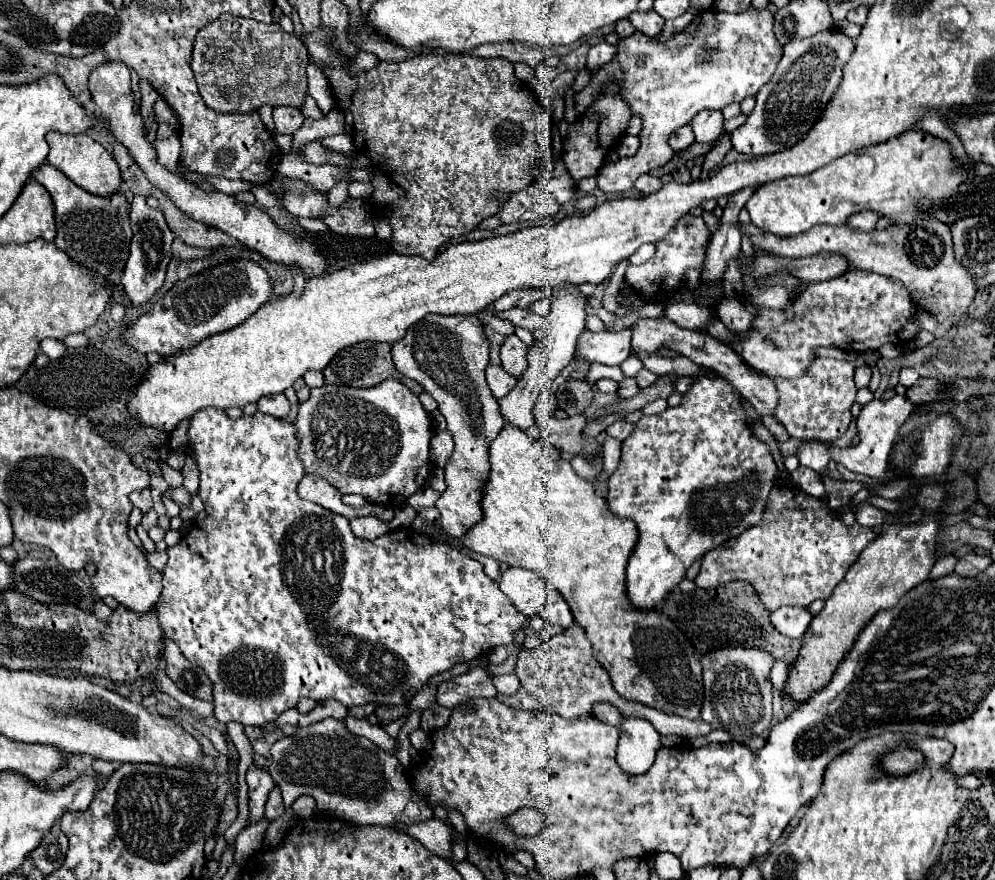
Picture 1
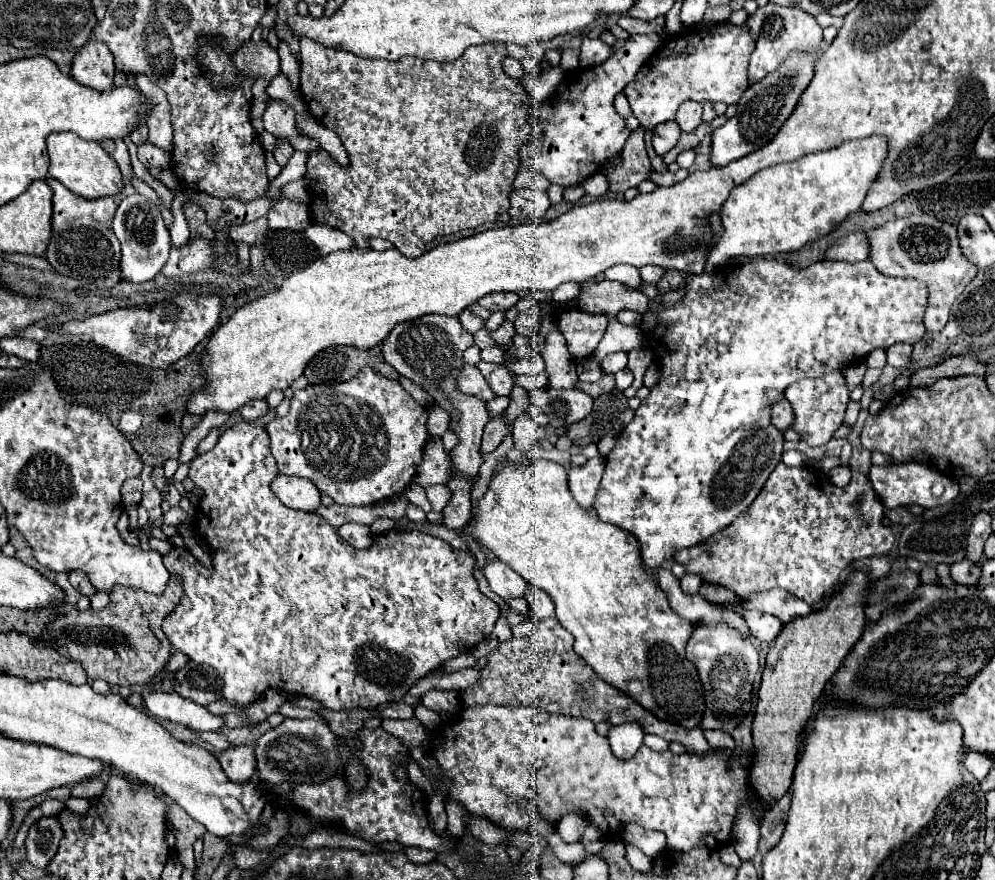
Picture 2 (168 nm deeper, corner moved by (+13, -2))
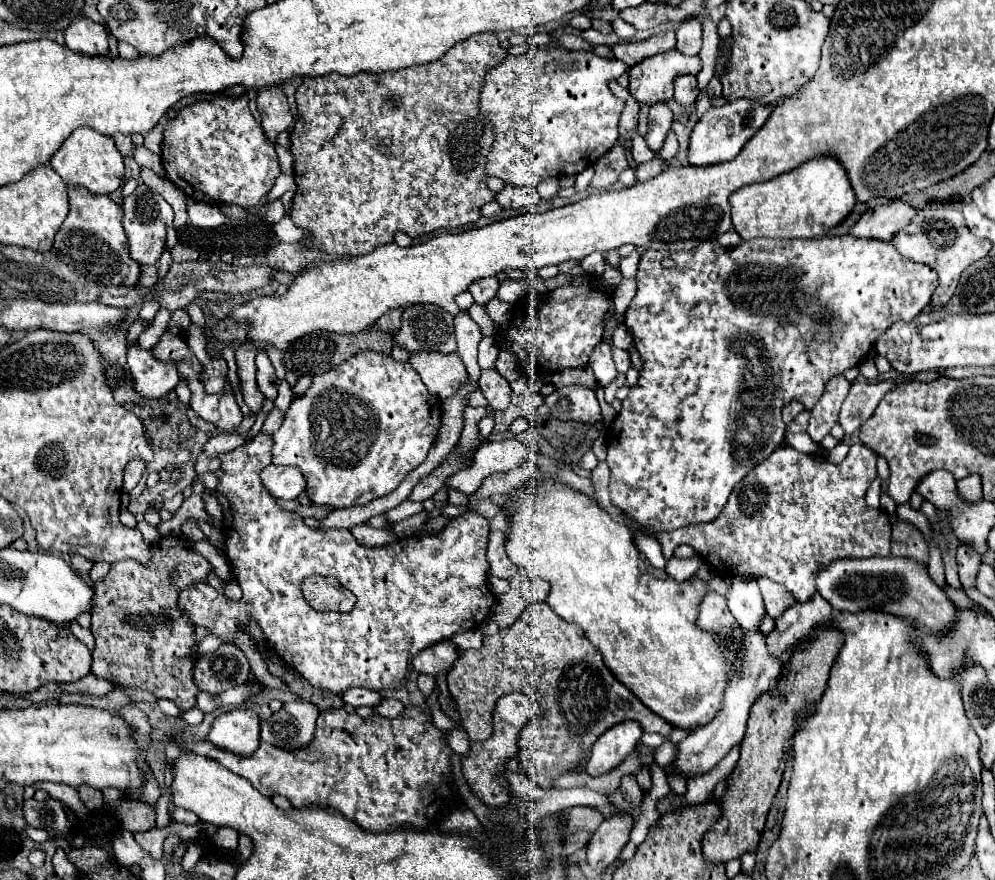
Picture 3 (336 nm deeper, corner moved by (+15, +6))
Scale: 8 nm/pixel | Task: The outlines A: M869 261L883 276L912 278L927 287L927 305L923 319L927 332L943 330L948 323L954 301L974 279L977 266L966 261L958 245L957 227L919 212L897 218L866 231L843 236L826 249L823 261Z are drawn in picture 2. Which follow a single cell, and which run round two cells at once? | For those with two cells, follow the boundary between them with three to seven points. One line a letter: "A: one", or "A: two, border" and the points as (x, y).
A: two, border (863, 231), (867, 239), (867, 259)

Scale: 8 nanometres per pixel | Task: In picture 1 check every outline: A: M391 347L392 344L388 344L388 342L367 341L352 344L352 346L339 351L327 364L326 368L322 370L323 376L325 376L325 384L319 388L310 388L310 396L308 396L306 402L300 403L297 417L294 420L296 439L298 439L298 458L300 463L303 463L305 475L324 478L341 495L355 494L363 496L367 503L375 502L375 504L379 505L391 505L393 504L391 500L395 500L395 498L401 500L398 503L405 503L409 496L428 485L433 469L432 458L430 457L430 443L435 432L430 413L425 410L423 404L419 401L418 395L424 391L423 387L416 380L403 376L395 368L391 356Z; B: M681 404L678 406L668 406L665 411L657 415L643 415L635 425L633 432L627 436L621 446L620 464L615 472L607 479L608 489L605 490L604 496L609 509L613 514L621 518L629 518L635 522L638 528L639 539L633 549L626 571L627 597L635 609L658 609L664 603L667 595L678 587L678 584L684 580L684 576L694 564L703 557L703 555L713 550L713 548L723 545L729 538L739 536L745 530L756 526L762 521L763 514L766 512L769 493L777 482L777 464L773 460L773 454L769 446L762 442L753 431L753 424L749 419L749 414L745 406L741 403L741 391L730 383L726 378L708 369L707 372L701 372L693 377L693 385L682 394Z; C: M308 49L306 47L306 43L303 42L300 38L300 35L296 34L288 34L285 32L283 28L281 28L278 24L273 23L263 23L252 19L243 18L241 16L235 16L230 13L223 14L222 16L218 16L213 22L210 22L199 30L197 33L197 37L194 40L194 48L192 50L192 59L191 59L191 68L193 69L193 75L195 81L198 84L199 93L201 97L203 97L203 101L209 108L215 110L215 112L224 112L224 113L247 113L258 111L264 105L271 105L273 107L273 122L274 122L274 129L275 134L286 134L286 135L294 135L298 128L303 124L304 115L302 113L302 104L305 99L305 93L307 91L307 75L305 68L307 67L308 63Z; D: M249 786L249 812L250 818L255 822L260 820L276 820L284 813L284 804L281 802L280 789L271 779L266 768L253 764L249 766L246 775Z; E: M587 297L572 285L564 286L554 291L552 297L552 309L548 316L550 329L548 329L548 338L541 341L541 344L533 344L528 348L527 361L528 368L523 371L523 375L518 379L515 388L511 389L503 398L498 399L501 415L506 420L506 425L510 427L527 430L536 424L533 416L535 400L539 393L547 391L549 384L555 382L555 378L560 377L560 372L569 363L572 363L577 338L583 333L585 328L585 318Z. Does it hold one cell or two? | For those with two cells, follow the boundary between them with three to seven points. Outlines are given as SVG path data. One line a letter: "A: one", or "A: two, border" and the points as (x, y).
A: two, border (325, 384), (371, 387), (387, 377), (395, 377), (417, 395)
B: one
C: two, border (273, 107), (277, 105), (292, 105), (301, 109)
D: two, border (275, 787), (268, 792), (263, 812), (264, 818)
E: one

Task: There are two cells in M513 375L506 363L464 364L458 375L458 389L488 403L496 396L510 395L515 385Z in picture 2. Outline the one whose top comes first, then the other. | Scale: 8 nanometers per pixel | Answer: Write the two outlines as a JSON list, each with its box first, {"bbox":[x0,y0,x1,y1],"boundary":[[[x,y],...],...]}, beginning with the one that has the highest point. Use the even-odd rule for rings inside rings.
[{"bbox":[478,363,515,396],"boundary":[[[479,363],[478,370],[486,379],[487,385],[493,390],[496,396],[509,396],[513,390],[515,382],[513,380],[513,373],[508,369],[506,363]]]},{"bbox":[458,364,496,403],"boundary":[[[464,364],[462,372],[458,375],[458,389],[487,403],[496,398],[496,394],[493,394],[493,390],[487,385],[478,367],[470,364]]]}]

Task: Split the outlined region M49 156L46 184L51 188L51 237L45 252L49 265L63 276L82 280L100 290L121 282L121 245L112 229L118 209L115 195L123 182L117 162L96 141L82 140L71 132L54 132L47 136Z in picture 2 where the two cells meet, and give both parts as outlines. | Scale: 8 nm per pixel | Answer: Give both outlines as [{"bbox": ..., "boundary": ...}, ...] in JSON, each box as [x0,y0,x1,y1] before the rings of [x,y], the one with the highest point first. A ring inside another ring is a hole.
[{"bbox":[46,132,125,198],"boundary":[[[54,132],[47,136],[46,150],[49,156],[48,176],[82,198],[115,197],[125,185],[117,162],[96,141],[82,140],[71,132]]]},{"bbox":[45,176,121,290],"boundary":[[[47,176],[45,181],[53,192],[51,237],[45,252],[49,265],[63,276],[82,280],[82,284],[100,290],[118,285],[121,282],[121,245],[112,229],[112,221],[118,209],[115,197],[82,198],[55,178]]]}]

